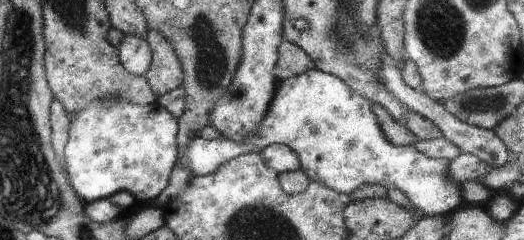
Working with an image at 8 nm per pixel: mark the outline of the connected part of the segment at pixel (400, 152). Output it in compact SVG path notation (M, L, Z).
M312 69L301 75L293 75L289 79L281 80L281 85L276 88L273 101L265 114L265 119L259 125L259 131L253 139L245 143L235 143L227 138L205 140L198 135L193 143L187 147L187 165L191 167L193 175L206 176L221 171L227 163L237 159L239 155L248 153L260 153L269 144L285 144L295 153L301 161L301 170L309 177L311 182L325 183L329 189L337 193L347 194L355 191L357 187L373 183L389 189L399 189L407 195L411 205L423 216L449 216L461 204L461 184L451 181L447 169L450 159L429 158L413 146L398 146L384 137L383 131L376 116L377 108L369 103L368 99L361 97L356 91L352 91L339 77Z

